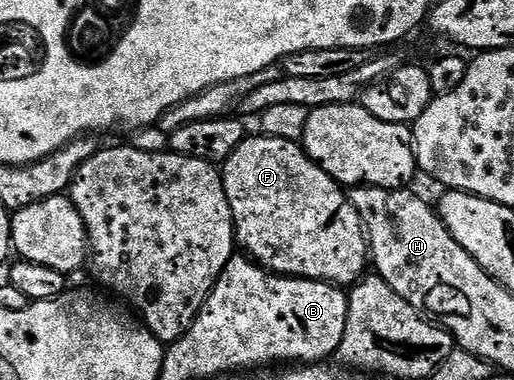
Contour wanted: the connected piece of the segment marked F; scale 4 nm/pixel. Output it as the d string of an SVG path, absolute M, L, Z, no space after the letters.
M262 133L250 134L241 142L239 149L231 153L231 157L220 168L220 173L223 189L227 193L227 205L231 205L236 246L262 267L278 275L318 279L338 285L352 285L366 274L371 263L369 241L365 237L365 227L359 213L347 202L342 184L336 183L305 152L300 142L281 140Z

